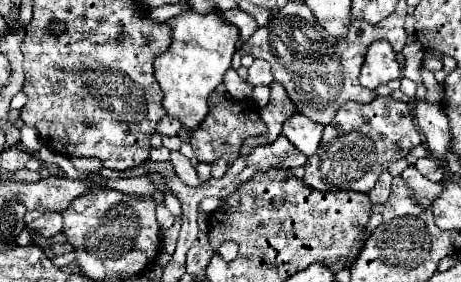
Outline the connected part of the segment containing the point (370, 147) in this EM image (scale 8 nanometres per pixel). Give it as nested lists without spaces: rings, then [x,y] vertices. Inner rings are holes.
[[[377,96],[369,104],[347,102],[339,108],[333,124],[323,130],[319,150],[309,156],[303,182],[321,192],[353,190],[367,194],[375,186],[379,174],[385,172],[395,160],[405,158],[417,144],[423,144],[423,138],[413,124],[409,104],[397,102],[391,96]]]

